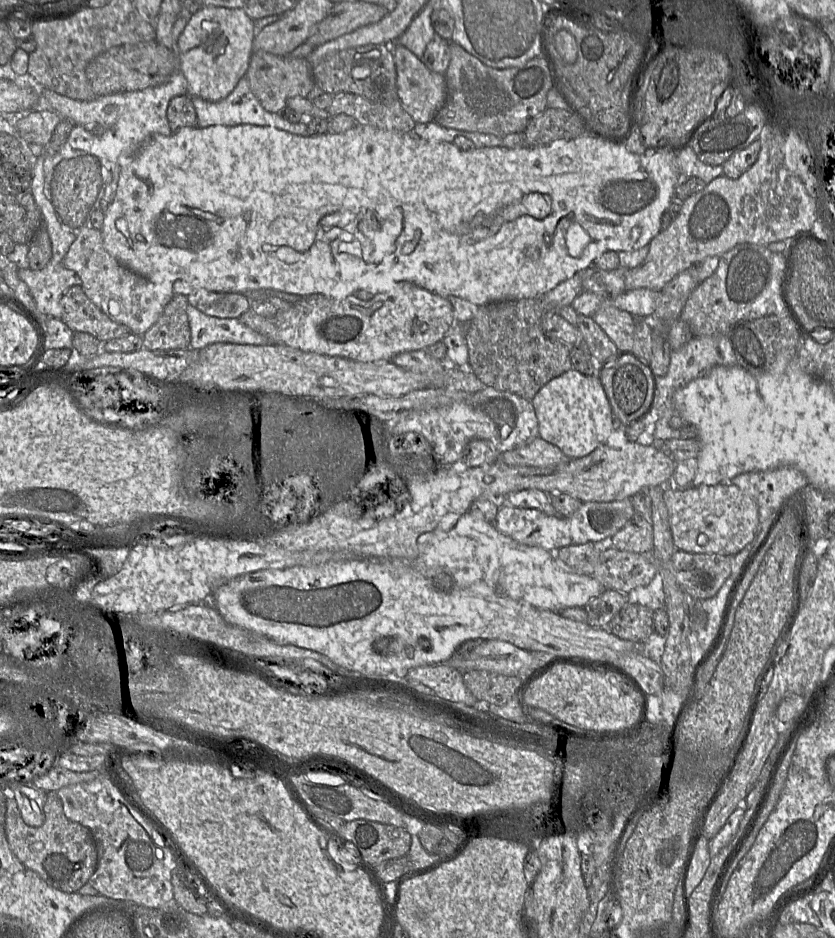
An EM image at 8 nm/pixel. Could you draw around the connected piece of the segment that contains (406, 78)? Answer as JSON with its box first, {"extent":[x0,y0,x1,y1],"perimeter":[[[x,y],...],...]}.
{"extent":[393,44,447,123],"perimeter":[[[396,44],[393,48],[397,73],[397,92],[400,103],[416,123],[434,121],[447,98],[445,75],[430,70],[408,48]]]}

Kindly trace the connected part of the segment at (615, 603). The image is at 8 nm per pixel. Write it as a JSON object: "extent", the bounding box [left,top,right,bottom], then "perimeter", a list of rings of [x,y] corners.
{"extent":[584,590,627,629],"perimeter":[[[604,590],[584,606],[587,613],[587,624],[596,628],[608,629],[612,618],[627,603],[626,594],[616,590]]]}

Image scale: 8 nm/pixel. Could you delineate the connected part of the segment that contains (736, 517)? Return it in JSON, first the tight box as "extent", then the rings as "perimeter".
{"extent":[664,482,759,557],"perimeter":[[[732,482],[687,488],[665,487],[664,499],[673,542],[679,550],[732,557],[755,538],[759,519],[757,503]]]}

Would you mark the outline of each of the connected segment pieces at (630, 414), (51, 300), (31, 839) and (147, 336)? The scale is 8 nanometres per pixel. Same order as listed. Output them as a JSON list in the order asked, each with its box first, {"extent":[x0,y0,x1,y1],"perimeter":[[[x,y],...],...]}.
[{"extent":[598,353,656,425],"perimeter":[[[621,353],[613,361],[608,361],[600,369],[598,378],[618,424],[627,425],[649,411],[656,389],[655,376],[650,367],[633,353]]]},{"extent":[19,256,80,319],"perimeter":[[[62,256],[54,265],[51,259],[41,270],[19,269],[19,277],[26,283],[43,316],[57,319],[62,318],[61,298],[65,291],[72,286],[80,286],[79,276],[63,264]]]},{"extent":[5,792,97,892],"perimeter":[[[47,792],[44,823],[40,826],[27,825],[12,793],[7,793],[5,833],[11,851],[24,867],[37,873],[51,887],[63,892],[78,892],[89,882],[97,868],[97,845],[91,831],[65,816],[57,792]]]},{"extent":[143,294,191,350],"perimeter":[[[175,294],[155,324],[143,334],[143,349],[173,350],[189,347],[191,331],[187,296]]]}]

